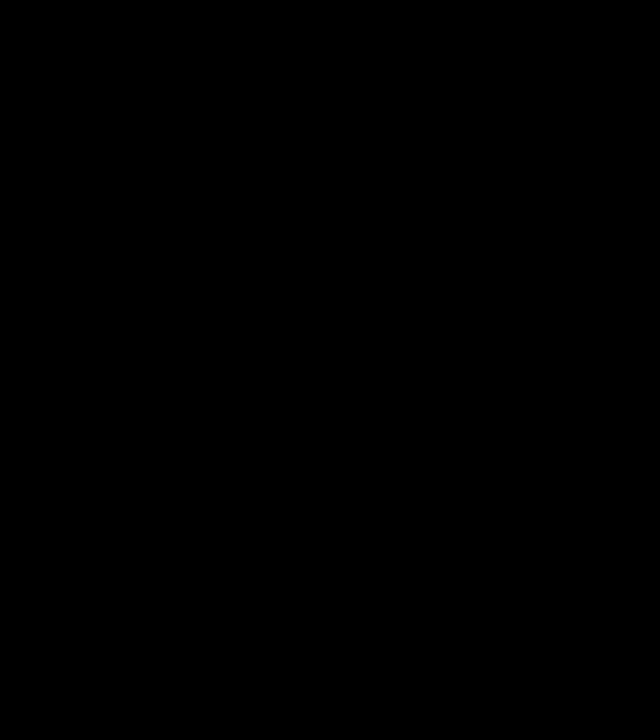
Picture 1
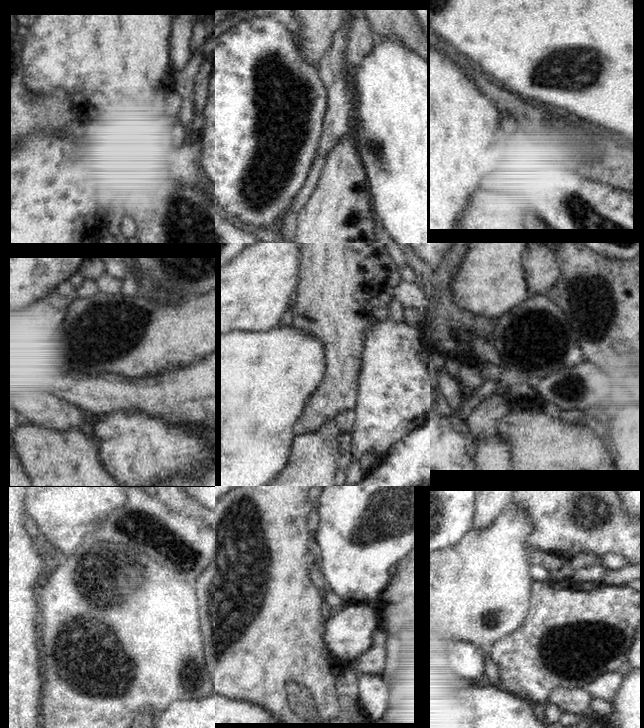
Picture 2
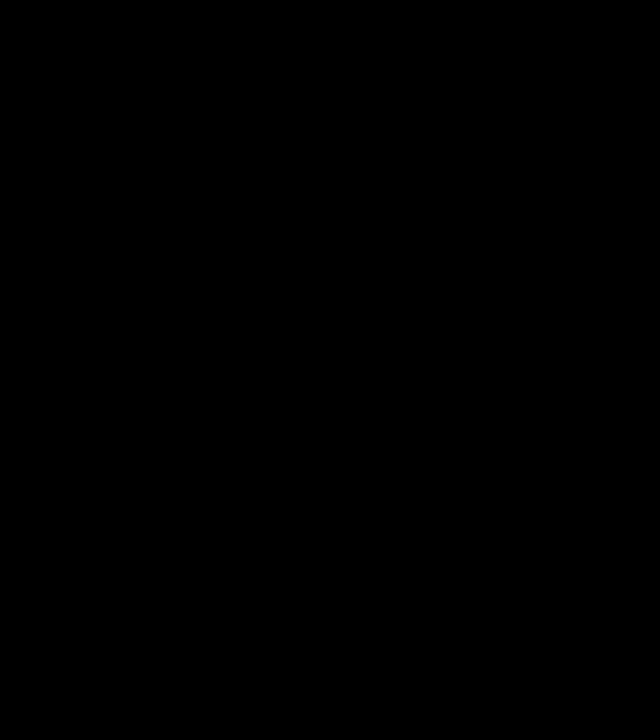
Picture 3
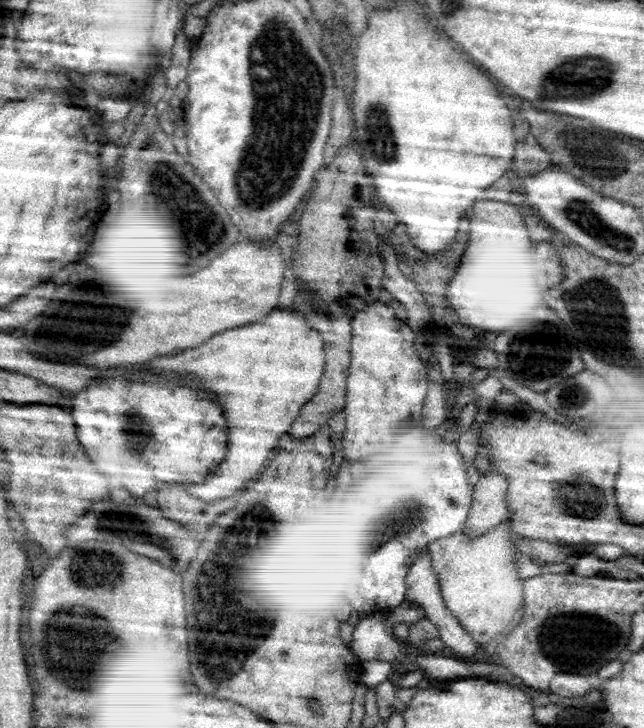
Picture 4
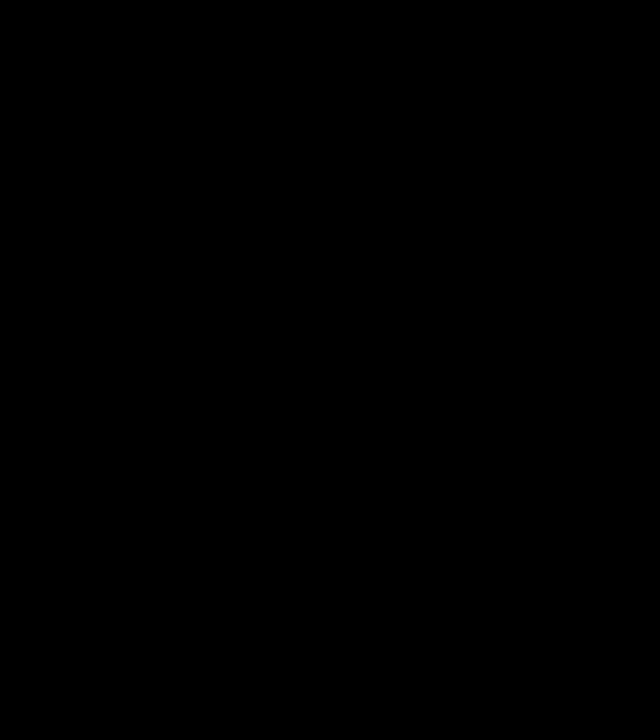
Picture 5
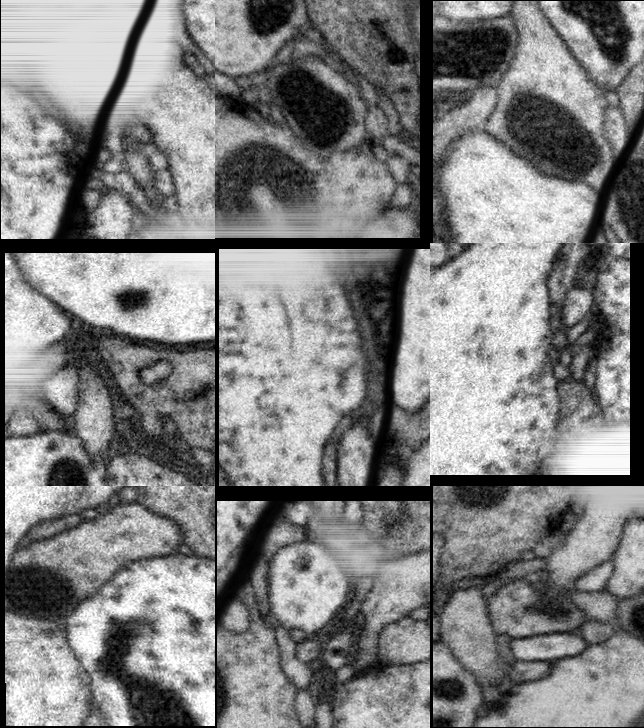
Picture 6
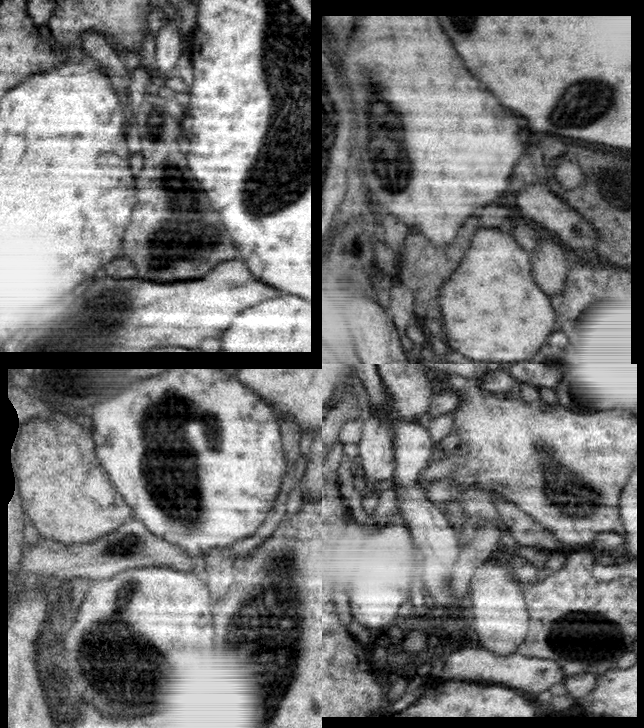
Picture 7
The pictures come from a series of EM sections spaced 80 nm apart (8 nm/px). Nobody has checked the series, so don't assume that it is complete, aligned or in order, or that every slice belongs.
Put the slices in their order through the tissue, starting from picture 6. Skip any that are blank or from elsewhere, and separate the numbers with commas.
6, 7, 4, 2

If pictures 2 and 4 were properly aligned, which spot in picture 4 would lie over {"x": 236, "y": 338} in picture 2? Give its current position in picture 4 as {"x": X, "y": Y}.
{"x": 230, "y": 338}

